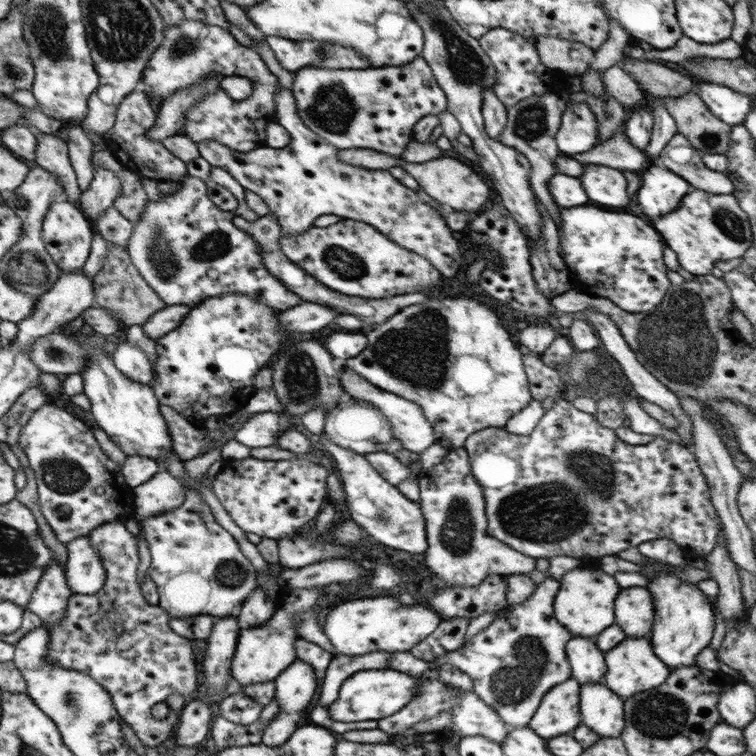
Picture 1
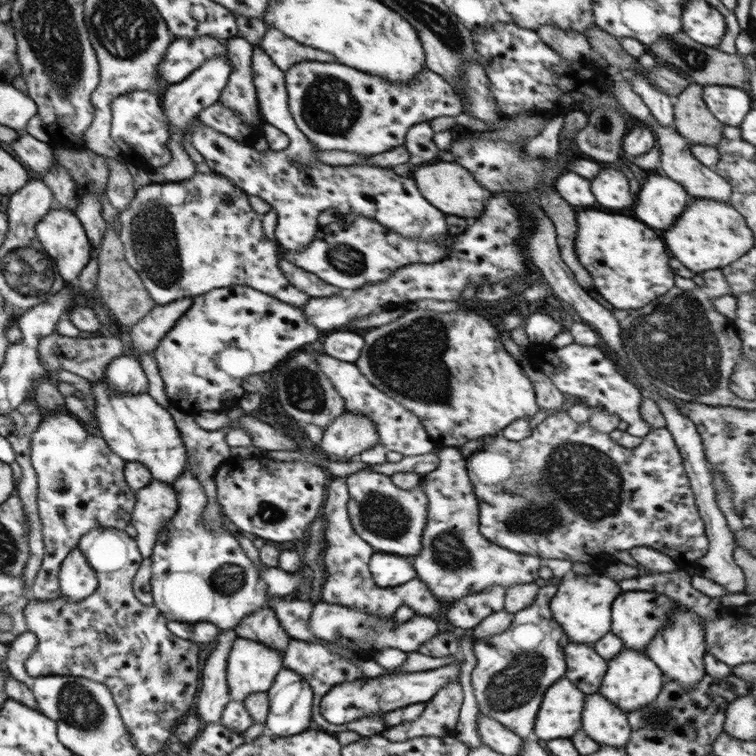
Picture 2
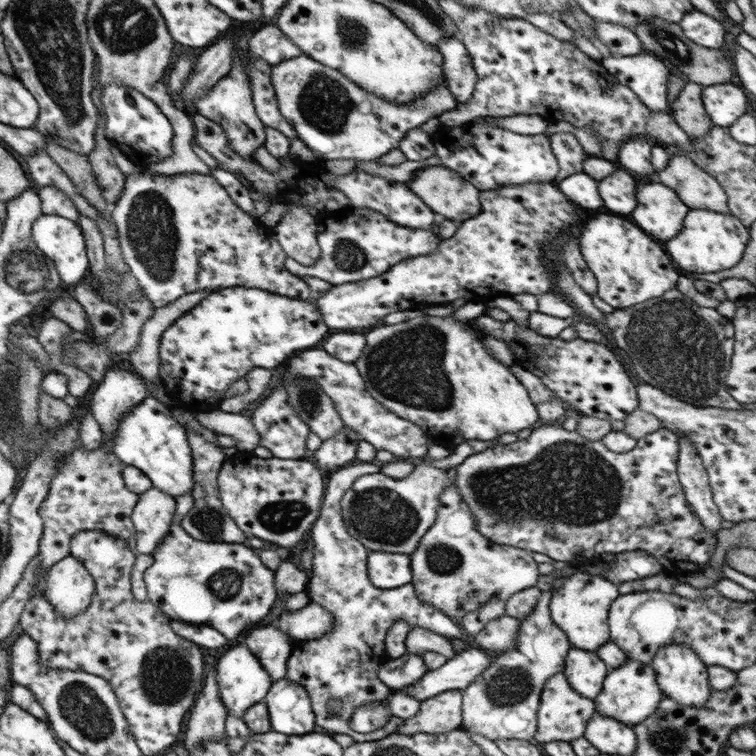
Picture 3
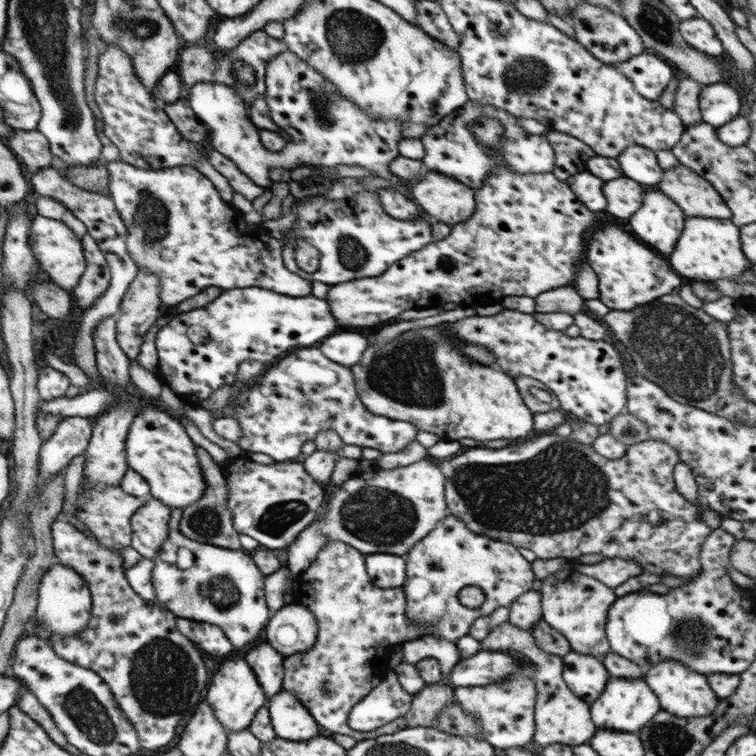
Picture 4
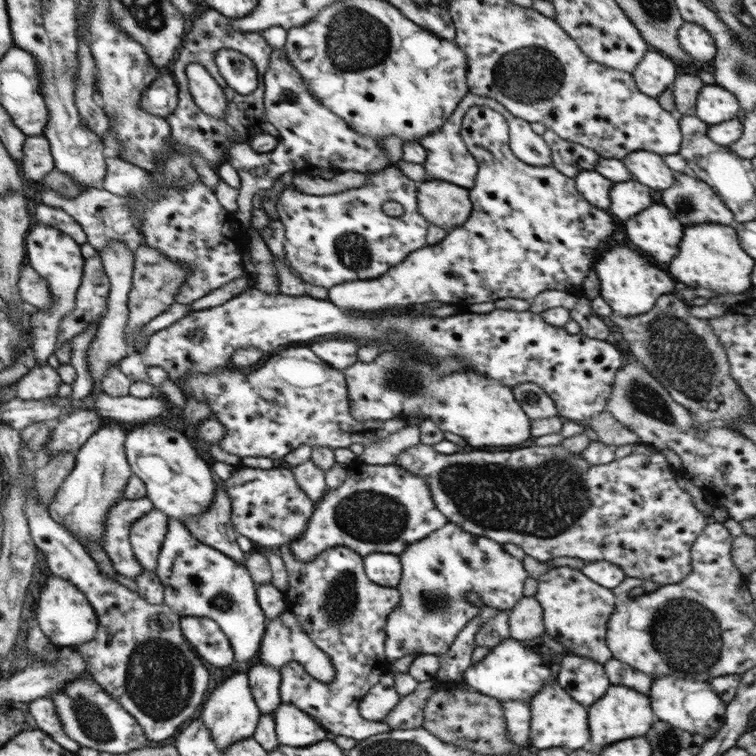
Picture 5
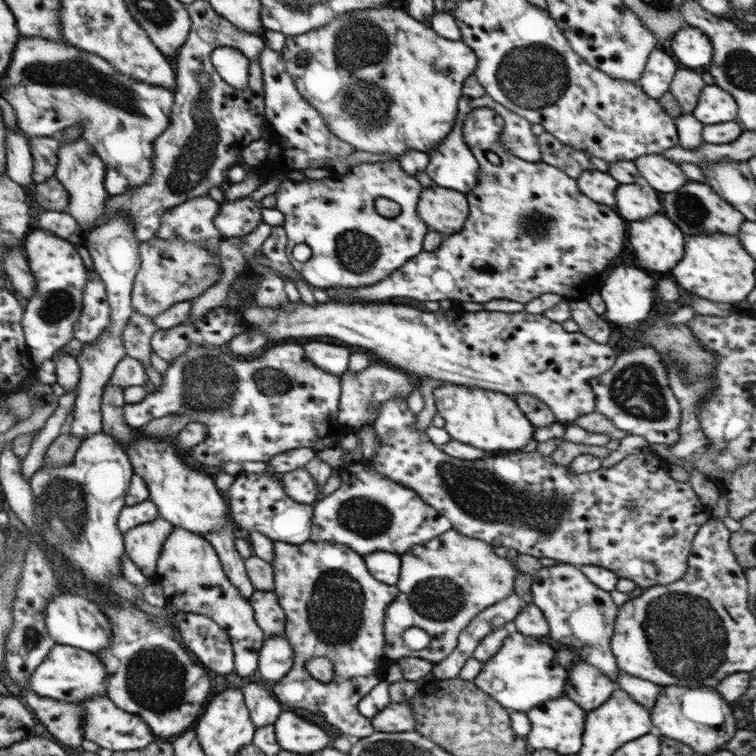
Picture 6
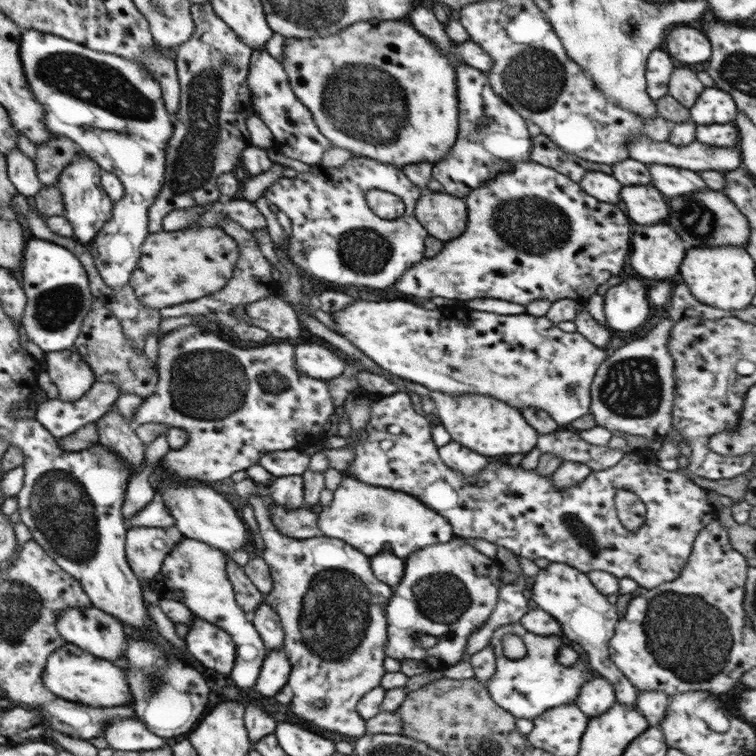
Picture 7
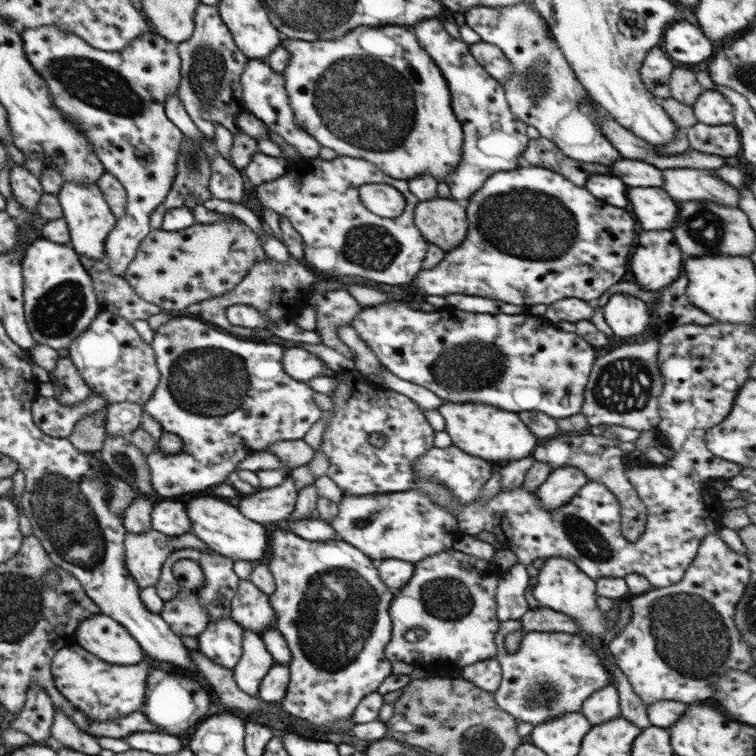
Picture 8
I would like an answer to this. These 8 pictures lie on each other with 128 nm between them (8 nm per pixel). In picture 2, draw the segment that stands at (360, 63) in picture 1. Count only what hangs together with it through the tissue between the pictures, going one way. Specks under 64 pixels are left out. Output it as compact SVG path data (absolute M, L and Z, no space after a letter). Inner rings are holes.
M266 26L259 48L270 58L271 62L285 72L293 64L303 60L313 60L323 63L335 63L335 57L313 47L295 42L292 38L283 36L279 30Z

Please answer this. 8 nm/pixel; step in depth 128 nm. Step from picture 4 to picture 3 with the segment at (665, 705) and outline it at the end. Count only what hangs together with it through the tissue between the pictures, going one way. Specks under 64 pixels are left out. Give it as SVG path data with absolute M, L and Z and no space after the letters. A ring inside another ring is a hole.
M683 643L663 645L655 651L655 655L649 662L655 672L655 681L662 692L663 697L667 696L675 700L677 704L700 708L709 697L710 687L708 686L708 674L705 664L699 661L695 651Z

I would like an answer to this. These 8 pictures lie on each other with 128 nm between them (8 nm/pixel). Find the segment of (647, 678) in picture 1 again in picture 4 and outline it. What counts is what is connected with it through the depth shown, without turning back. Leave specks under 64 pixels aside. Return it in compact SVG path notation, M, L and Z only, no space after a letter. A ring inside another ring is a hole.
M609 677L602 694L589 704L591 722L597 730L636 733L660 710L658 699L644 678Z

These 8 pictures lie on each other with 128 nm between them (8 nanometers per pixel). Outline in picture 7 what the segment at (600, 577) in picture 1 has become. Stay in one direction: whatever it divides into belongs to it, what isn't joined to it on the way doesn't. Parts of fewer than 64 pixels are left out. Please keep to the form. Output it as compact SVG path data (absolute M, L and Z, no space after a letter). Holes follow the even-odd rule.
M549 563L539 569L534 576L530 591L530 600L537 604L537 608L547 612L559 624L560 636L563 640L575 642L579 648L585 650L588 668L593 670L596 676L607 680L607 683L612 685L615 701L635 710L637 690L611 662L608 653L608 642L613 636L618 618L615 606L605 597L591 584L585 573L563 563Z

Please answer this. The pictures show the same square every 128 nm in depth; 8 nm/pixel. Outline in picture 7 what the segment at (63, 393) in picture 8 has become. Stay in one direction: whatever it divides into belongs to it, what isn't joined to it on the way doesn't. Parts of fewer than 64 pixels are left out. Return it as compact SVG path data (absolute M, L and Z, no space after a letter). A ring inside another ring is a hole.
M69 349L44 353L45 372L57 389L56 398L61 402L73 402L81 398L94 383L89 365L77 353Z

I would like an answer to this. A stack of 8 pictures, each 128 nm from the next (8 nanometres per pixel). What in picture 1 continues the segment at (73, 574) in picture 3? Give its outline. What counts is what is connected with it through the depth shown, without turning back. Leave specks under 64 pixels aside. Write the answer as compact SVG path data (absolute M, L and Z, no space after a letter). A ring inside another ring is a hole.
M77 537L65 544L67 558L63 566L65 583L72 593L92 595L105 580L105 571L89 537Z

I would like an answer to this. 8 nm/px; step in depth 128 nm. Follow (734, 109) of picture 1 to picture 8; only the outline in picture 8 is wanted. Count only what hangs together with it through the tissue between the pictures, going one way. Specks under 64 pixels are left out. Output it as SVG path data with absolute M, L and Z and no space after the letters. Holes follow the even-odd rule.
M704 89L690 106L697 123L711 126L729 124L733 120L731 103L712 89Z

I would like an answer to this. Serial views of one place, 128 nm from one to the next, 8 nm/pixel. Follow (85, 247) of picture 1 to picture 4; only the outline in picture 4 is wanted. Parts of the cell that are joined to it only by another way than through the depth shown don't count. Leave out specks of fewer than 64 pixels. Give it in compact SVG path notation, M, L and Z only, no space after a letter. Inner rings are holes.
M36 215L30 221L28 244L34 259L40 263L48 280L71 293L72 288L78 283L79 277L83 275L86 266L80 239L75 237L75 234L59 220Z

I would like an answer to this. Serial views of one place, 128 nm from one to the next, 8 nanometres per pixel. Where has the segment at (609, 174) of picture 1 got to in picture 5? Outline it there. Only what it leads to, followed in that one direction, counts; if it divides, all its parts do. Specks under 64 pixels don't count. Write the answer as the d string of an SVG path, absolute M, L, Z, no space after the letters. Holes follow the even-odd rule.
M617 182L609 188L609 212L621 220L627 220L651 204L649 188L635 182Z

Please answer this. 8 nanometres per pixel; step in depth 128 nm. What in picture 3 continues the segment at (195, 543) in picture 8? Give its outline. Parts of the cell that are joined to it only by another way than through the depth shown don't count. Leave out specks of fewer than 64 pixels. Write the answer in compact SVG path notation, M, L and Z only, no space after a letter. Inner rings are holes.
M151 487L138 495L130 514L135 534L135 553L150 554L169 531L174 498Z

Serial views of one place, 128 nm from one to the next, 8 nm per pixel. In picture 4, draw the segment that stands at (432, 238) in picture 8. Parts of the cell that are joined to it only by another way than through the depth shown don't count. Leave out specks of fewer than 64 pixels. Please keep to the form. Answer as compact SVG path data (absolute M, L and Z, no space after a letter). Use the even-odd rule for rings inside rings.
M425 171L423 179L411 186L409 197L424 217L453 226L474 212L474 192L449 176Z

